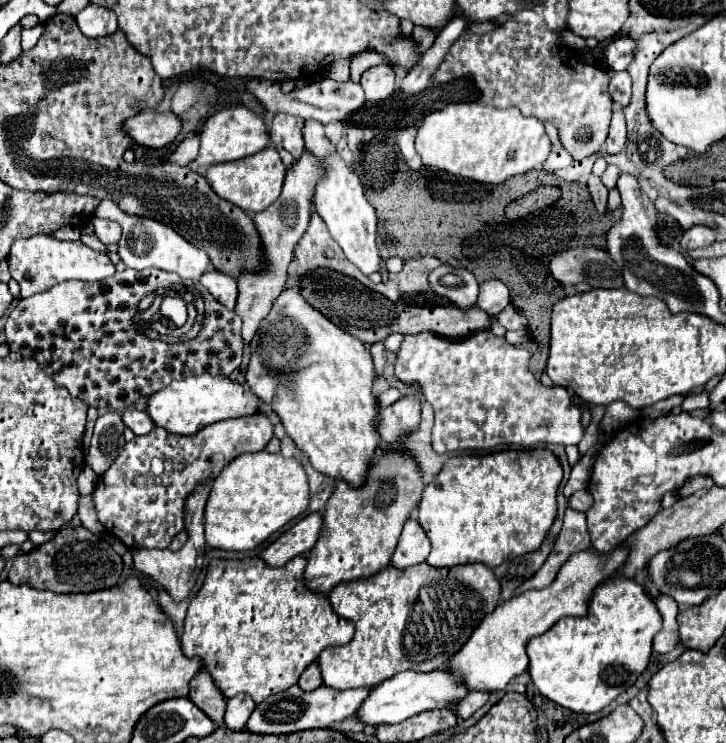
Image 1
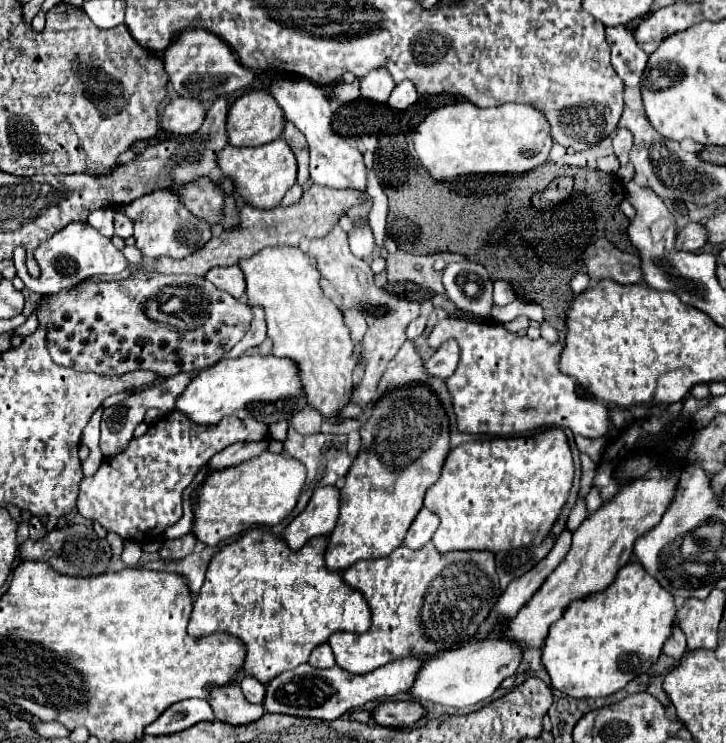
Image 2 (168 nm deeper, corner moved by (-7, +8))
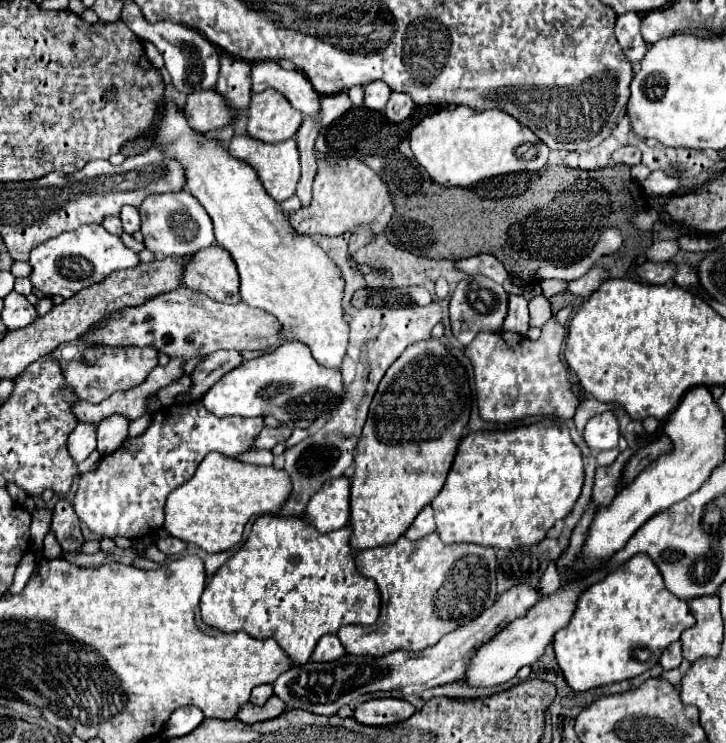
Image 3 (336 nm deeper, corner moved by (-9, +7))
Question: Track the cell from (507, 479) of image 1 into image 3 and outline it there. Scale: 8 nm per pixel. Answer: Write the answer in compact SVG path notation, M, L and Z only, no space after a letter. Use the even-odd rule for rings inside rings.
M544 419L528 427L514 427L504 431L478 431L462 437L456 459L448 473L442 491L430 503L436 519L436 533L440 539L450 543L474 543L496 549L516 549L524 545L540 543L548 529L564 519L582 489L584 467L582 453L570 439L564 421Z

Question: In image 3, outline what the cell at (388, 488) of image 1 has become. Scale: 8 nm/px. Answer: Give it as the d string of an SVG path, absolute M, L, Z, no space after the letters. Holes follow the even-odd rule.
M426 339L412 343L390 365L372 399L368 421L356 447L354 477L350 481L350 547L364 551L384 547L396 541L412 525L414 517L440 493L450 465L456 455L458 441L470 417L472 391L464 367L444 349L442 343Z

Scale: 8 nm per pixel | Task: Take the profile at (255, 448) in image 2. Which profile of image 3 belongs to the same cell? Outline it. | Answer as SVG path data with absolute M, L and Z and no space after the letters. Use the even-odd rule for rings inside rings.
M264 427L260 431L260 435L256 435L256 441L252 441L252 451L260 451L260 449L272 449L278 441L282 439L288 439L290 437L290 429L284 427L284 429L272 429L272 427Z

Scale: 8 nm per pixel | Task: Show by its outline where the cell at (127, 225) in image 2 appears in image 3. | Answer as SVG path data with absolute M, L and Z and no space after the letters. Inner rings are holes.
M130 205L122 207L120 219L122 219L122 225L124 225L124 231L126 233L132 235L132 233L140 231L140 215L138 215L138 209L136 207L130 207Z

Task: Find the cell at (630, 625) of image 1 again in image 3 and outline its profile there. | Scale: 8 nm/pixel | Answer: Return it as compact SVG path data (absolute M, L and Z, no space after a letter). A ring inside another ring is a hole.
M636 555L580 593L570 623L556 633L552 645L566 683L582 693L648 671L658 663L662 651L692 625L688 603L664 587L648 555Z

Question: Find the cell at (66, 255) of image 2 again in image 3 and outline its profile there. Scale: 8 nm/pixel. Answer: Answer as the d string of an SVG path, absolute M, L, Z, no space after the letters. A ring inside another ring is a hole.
M96 223L78 227L64 235L54 237L54 239L48 239L40 247L36 247L28 259L28 263L32 267L32 275L30 275L32 285L38 291L42 291L46 297L62 295L64 299L72 297L74 293L78 293L80 289L84 289L92 283L102 281L112 271L136 267L138 261L140 261L138 255L134 251L130 251L120 241L120 237L110 235L102 225L96 225Z

